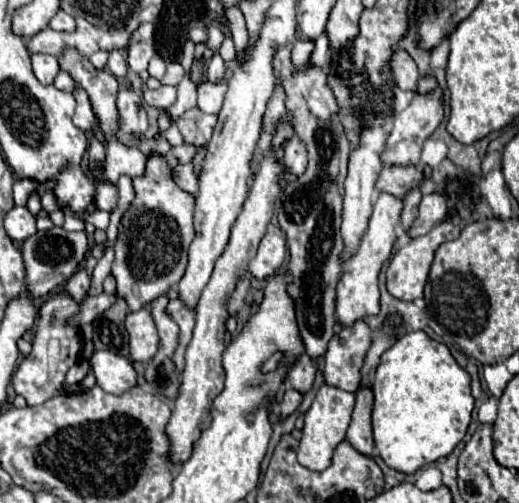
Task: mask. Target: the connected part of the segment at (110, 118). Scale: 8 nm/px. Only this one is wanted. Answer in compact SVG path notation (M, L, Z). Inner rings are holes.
M63 50L57 56L57 62L59 62L61 70L69 72L71 78L75 78L75 82L87 92L93 112L97 116L99 128L105 136L105 144L115 140L119 126L121 126L119 110L115 104L117 88L119 88L117 78L105 70L97 70L89 62L89 58L79 54L77 50Z

